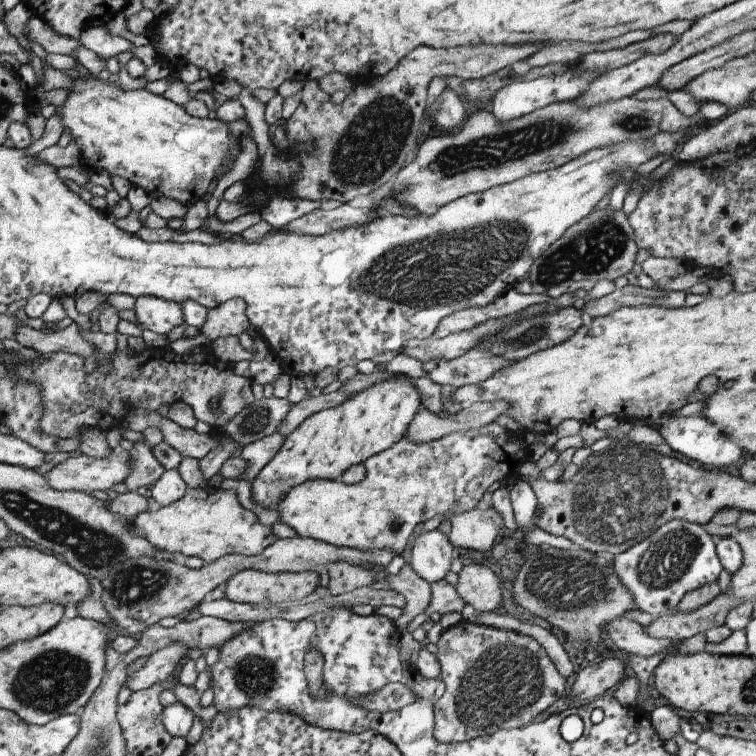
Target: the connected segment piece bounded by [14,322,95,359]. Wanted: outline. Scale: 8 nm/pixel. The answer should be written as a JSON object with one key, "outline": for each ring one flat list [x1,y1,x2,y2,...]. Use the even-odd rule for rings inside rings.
{"outline":[[72,323,60,331,46,332,20,325,15,332,15,338,23,347,28,347,40,355,50,355,62,351,88,358,94,352,94,346,82,338,78,324]]}

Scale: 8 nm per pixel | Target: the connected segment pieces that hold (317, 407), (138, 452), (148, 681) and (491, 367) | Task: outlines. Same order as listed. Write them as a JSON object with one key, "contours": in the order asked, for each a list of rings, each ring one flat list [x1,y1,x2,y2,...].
{"contours":[[[341,390,326,394,322,392,316,397,306,397,300,402,294,403,288,414,279,424,277,432,287,437,299,424,302,424,311,414,320,412,321,410,339,405,345,401,350,395,345,395]],[[143,443,134,444,129,452,132,466,129,475,123,480,129,491,136,491,140,486,151,488,166,471,162,465,156,463,150,446]],[[174,643,153,652,142,668,128,675,126,686,134,692,143,691,153,684,164,682,169,674,174,674,176,664,186,659,188,648,183,644]],[[474,347,451,361,438,359,424,363,423,368,428,372,428,378,434,382,441,385,450,384,455,388,478,384,513,362]]]}

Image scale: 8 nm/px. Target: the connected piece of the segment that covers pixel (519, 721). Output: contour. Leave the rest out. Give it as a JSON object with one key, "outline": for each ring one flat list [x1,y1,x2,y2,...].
{"outline":[[461,620,444,630,437,646,436,656,441,666,441,679,445,684,445,691,433,706,433,737,440,744,464,742,502,729,526,726,565,695,566,678,558,673,544,647,534,638,518,631]]}

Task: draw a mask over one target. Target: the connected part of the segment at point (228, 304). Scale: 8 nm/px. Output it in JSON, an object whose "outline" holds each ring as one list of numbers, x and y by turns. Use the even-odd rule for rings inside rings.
{"outline":[[230,299,216,308,207,309,207,317,200,332,211,341,230,335,238,336,251,324,245,311,242,299]]}

